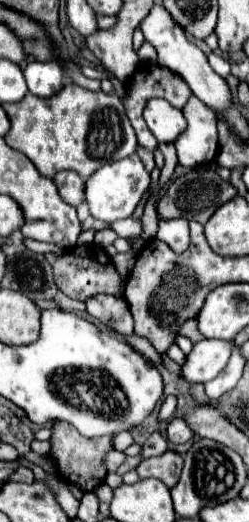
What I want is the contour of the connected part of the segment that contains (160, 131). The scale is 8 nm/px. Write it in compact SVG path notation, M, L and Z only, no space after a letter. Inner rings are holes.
M150 99L144 109L144 121L160 143L174 143L186 129L182 111L172 107L166 99Z

